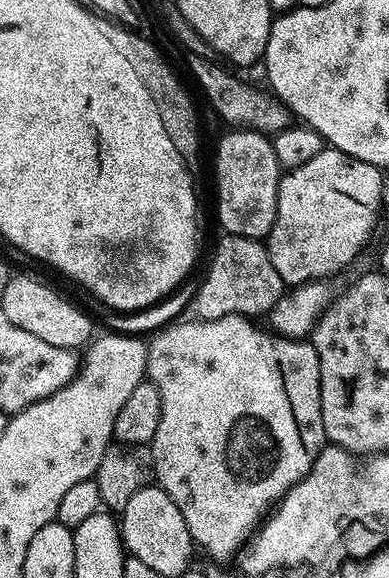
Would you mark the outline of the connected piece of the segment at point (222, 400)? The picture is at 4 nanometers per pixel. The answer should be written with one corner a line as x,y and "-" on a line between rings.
226,315
220,319
201,319
192,317
188,323
175,321
154,332
147,343
146,378
161,393
161,421
157,421
157,433
153,433
150,441
153,475
158,486
181,509
181,517
185,517
185,525
189,529
192,540
199,543
212,555
215,561
224,561
240,554
241,548
251,538
261,520
282,499
284,493
295,483
307,476
313,461
325,446
323,434
323,418
321,417
321,389
319,388
319,358
317,349
309,341
286,339
276,335
270,329
258,327
246,315

